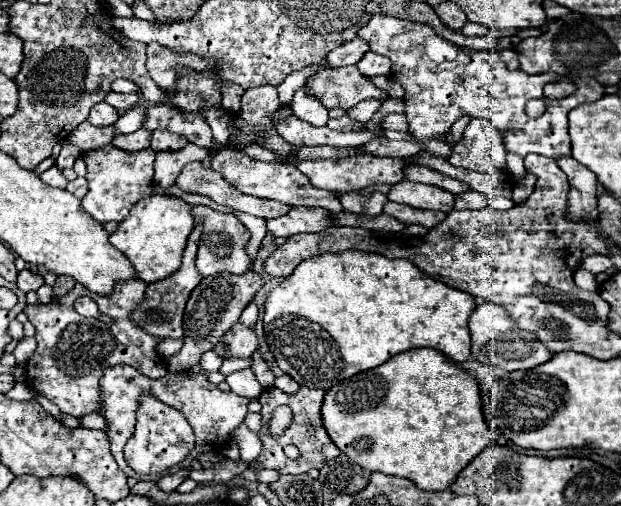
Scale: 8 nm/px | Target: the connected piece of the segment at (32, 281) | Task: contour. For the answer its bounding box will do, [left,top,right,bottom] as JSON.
[16,268,44,292]

